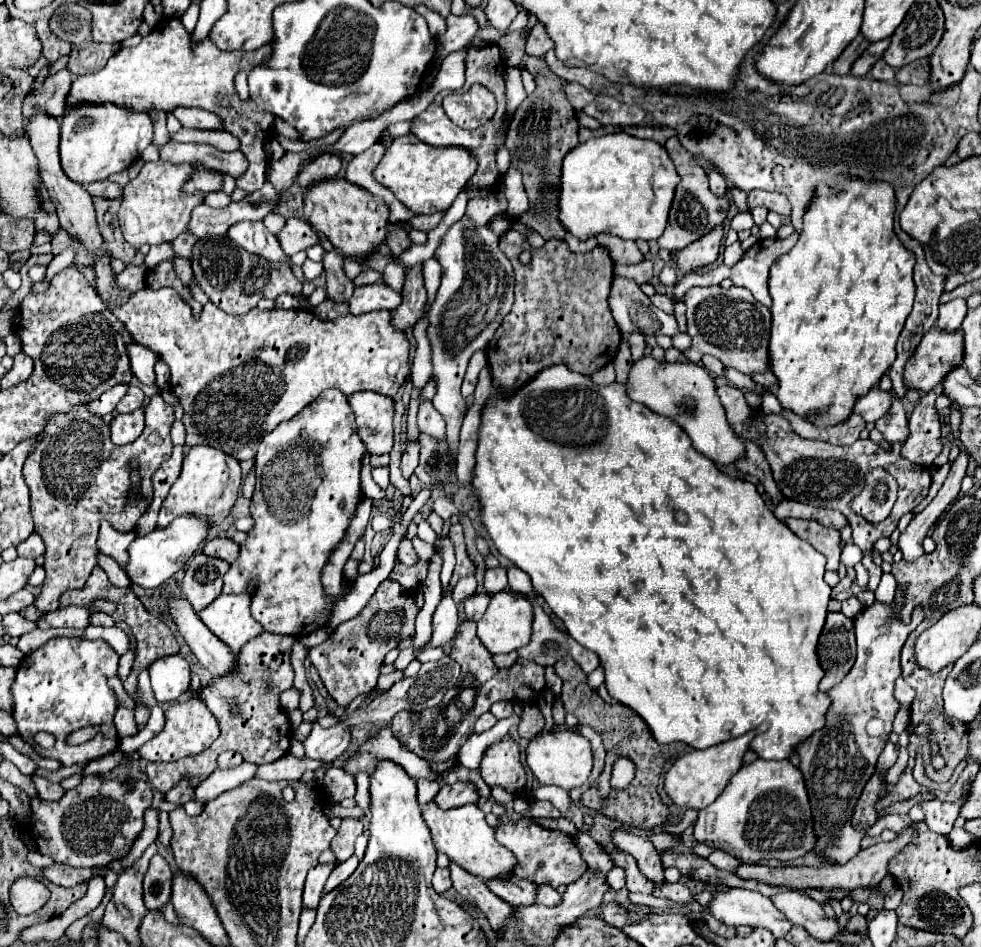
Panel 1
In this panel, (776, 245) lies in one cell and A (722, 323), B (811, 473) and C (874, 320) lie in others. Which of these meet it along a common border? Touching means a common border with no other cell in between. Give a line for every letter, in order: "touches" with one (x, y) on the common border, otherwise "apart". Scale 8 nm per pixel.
A: touches (752, 295)
B: apart
C: touches (770, 268)

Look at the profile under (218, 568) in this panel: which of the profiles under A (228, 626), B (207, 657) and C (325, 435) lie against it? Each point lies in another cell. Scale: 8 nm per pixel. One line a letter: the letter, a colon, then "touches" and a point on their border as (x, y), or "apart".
A: touches (210, 602)
B: touches (190, 604)
C: touches (223, 577)

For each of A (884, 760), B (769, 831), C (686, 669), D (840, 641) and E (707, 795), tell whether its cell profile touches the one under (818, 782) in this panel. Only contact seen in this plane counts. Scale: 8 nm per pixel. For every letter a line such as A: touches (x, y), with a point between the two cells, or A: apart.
A: touches (880, 754)
B: touches (810, 807)
C: touches (825, 721)
D: touches (854, 660)
E: apart

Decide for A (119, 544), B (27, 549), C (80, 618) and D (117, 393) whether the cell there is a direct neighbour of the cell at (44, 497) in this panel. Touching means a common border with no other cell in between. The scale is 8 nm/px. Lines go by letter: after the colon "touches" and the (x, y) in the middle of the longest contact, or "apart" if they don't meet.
A: touches (112, 525)
B: touches (42, 541)
C: touches (51, 611)
D: touches (94, 414)

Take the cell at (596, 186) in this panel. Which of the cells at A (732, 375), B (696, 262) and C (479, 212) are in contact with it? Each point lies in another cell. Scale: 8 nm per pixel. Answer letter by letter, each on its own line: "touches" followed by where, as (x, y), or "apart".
A: apart
B: apart
C: apart

